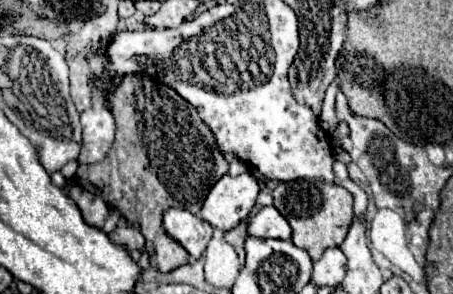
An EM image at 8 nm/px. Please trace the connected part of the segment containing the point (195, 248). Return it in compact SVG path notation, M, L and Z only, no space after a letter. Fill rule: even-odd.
M168 209L162 215L162 227L168 237L176 239L194 259L200 259L212 239L212 225L184 209Z

